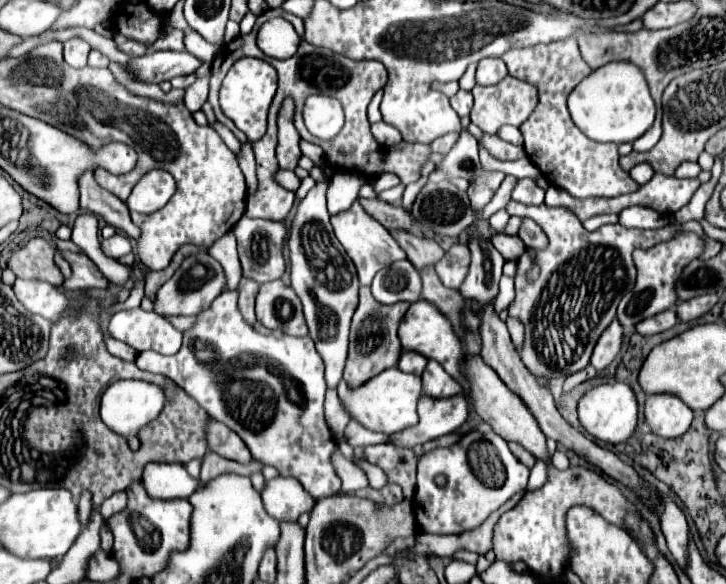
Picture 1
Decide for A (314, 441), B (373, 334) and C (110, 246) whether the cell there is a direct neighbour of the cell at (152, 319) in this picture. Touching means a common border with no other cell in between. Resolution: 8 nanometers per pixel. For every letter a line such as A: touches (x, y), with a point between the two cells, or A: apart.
A: touches (164, 354)
B: apart
C: apart

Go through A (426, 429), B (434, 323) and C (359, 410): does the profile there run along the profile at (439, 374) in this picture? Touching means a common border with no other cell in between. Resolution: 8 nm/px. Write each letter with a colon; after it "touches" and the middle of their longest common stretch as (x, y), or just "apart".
A: touches (441, 398)
B: touches (448, 373)
C: touches (421, 384)

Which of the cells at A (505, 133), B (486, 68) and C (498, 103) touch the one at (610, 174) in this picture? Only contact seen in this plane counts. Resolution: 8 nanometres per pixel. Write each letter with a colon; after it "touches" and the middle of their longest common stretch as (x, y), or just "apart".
A: touches (522, 136)
B: touches (505, 64)
C: touches (537, 92)

